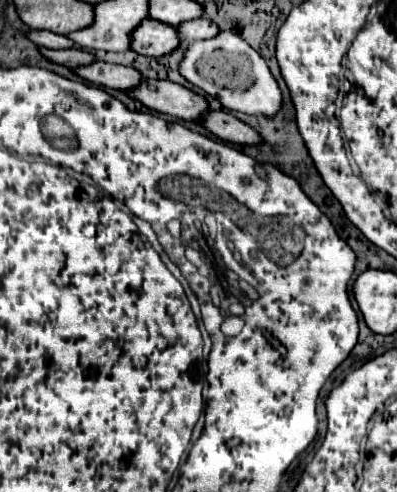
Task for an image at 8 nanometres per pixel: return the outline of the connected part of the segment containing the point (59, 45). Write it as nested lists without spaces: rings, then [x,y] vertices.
[[[29,31],[27,37],[33,43],[47,47],[47,49],[73,49],[73,47],[77,47],[69,37],[57,35],[57,33],[51,33],[51,31]]]

